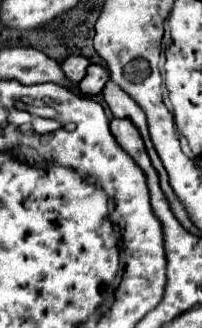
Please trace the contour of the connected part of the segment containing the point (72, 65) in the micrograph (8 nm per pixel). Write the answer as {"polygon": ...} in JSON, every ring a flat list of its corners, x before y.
{"polygon":[[69,55,61,63,61,69,69,77,71,83,79,83,85,77,85,71,87,71,89,65,91,65,91,61,87,57,83,57,83,55]]}

